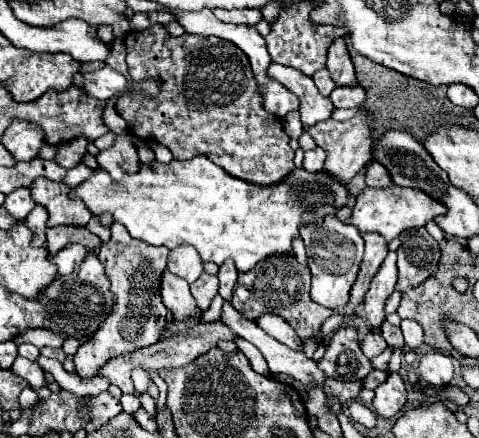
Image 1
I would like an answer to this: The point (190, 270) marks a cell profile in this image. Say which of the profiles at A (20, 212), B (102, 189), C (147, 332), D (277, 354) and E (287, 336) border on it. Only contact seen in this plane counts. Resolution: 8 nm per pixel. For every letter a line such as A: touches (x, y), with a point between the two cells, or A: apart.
A: apart
B: touches (191, 247)
C: touches (166, 259)
D: apart
E: apart

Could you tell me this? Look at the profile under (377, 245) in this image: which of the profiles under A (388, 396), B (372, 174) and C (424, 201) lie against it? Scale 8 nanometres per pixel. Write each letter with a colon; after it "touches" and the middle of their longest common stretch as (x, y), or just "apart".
A: apart
B: apart
C: touches (378, 234)

